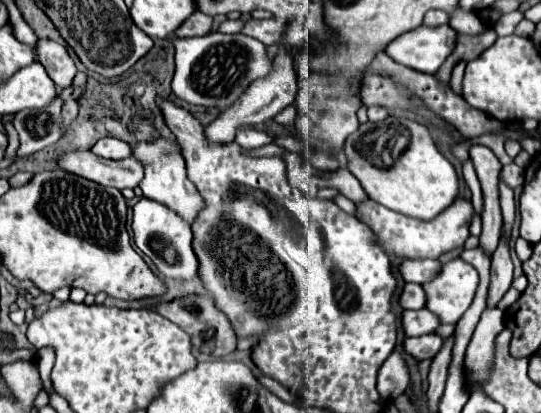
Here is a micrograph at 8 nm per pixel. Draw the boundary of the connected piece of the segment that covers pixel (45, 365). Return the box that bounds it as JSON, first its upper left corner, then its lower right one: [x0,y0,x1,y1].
[37,347,55,392]

